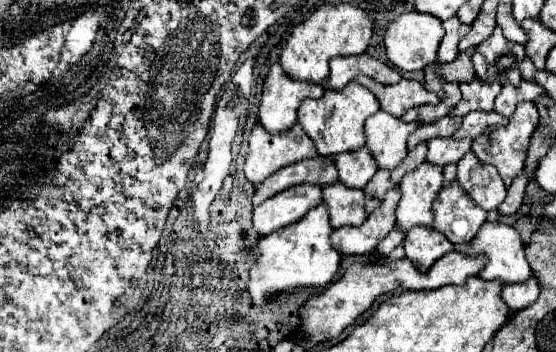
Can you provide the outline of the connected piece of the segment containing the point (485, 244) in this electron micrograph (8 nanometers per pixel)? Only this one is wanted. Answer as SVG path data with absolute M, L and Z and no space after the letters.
M484 223L482 229L478 231L478 235L464 245L456 245L456 249L460 253L486 253L488 255L488 263L486 269L482 269L480 277L494 281L500 279L504 285L514 285L514 283L524 283L530 279L530 265L524 257L524 243L518 235L518 231L510 225L500 225L500 223Z

